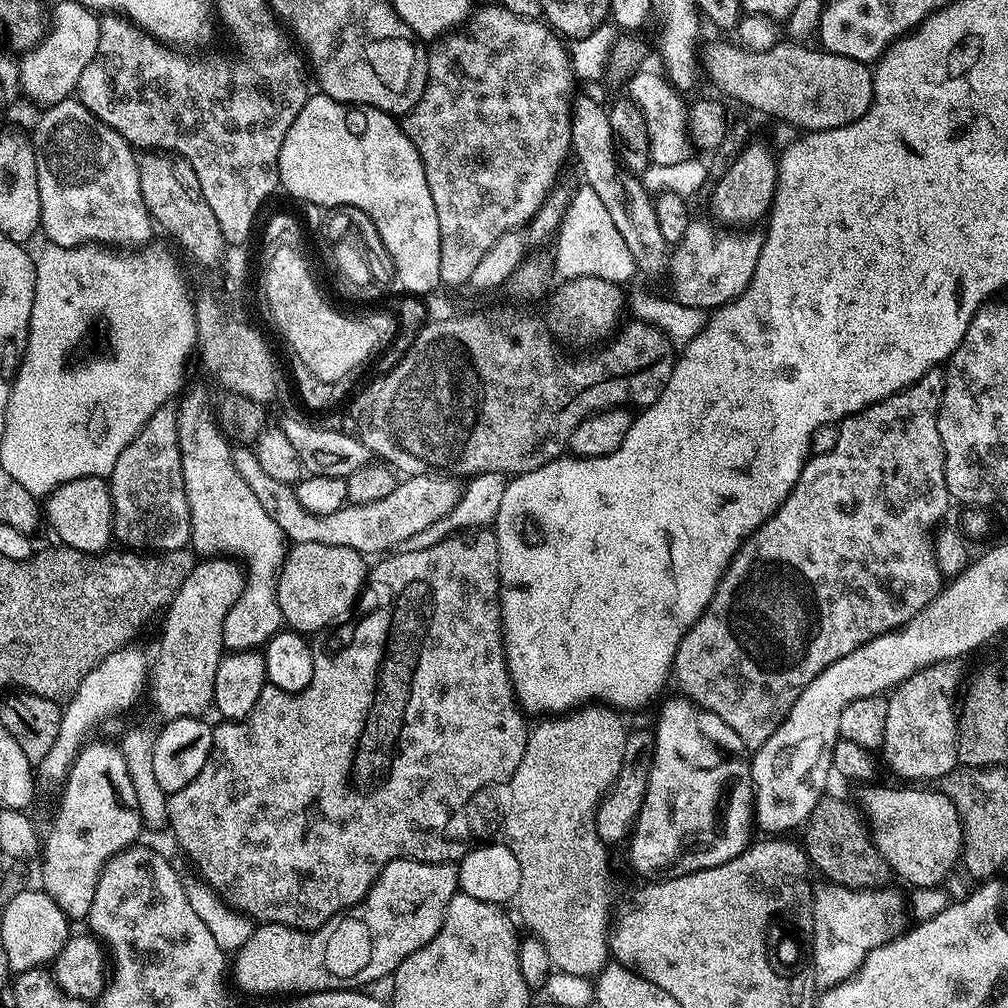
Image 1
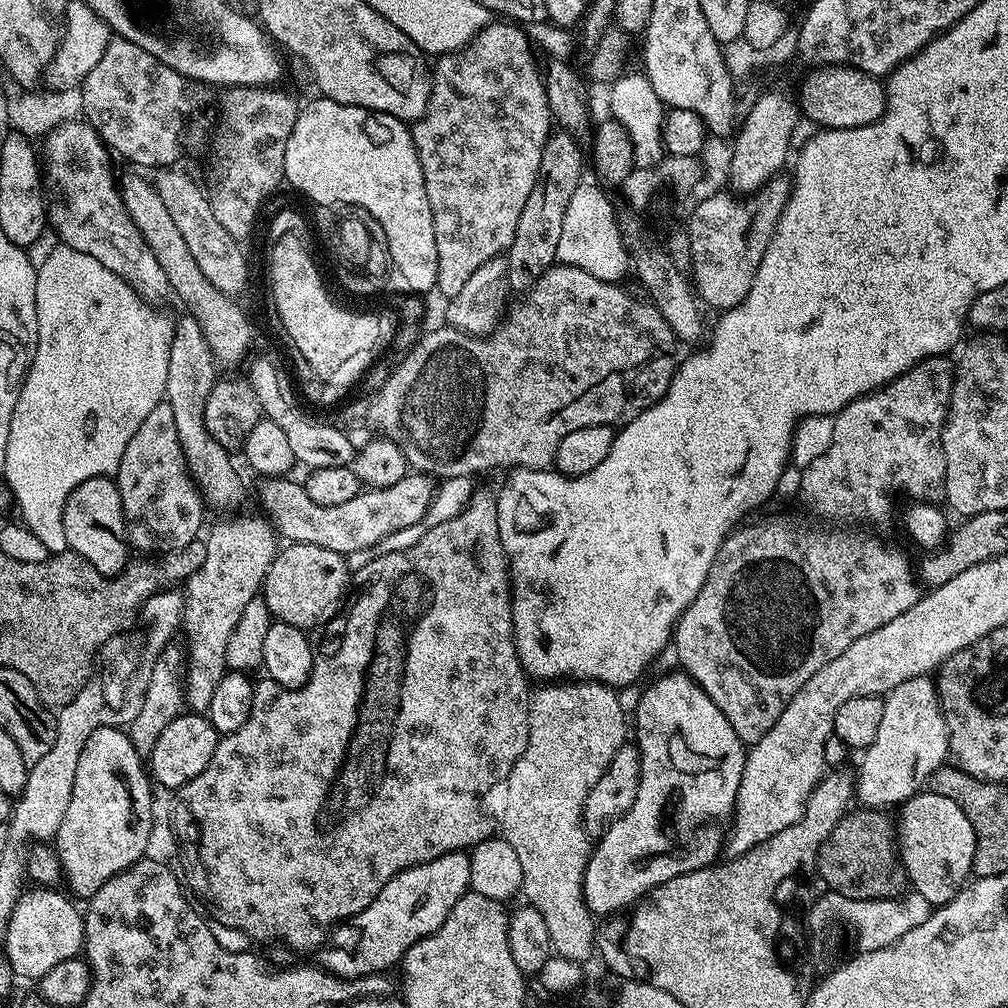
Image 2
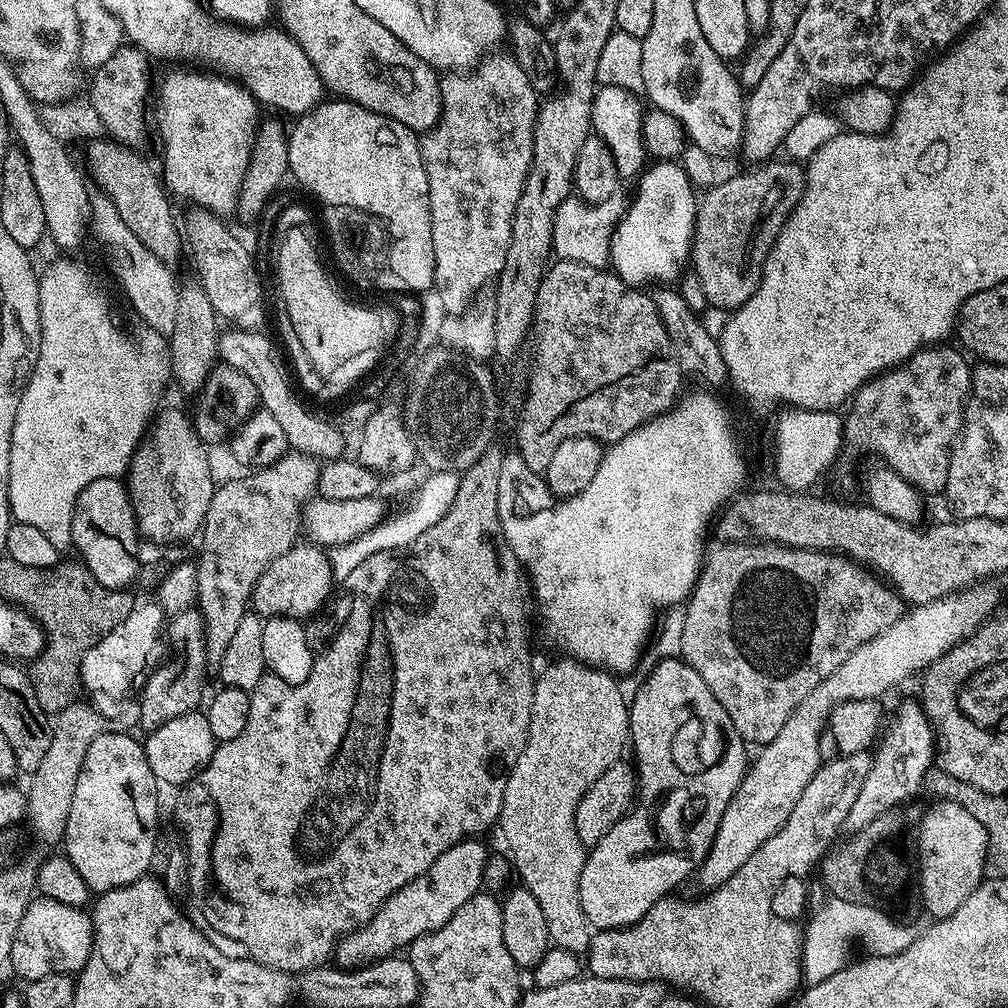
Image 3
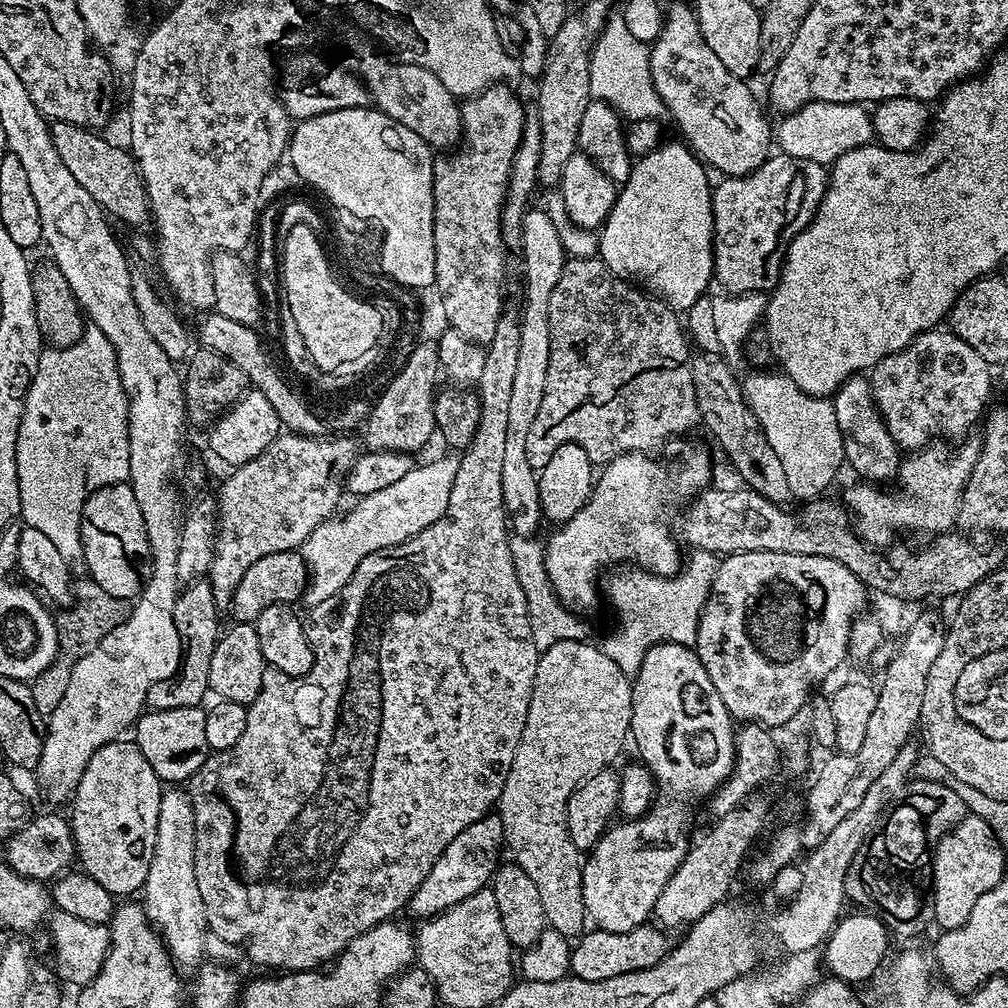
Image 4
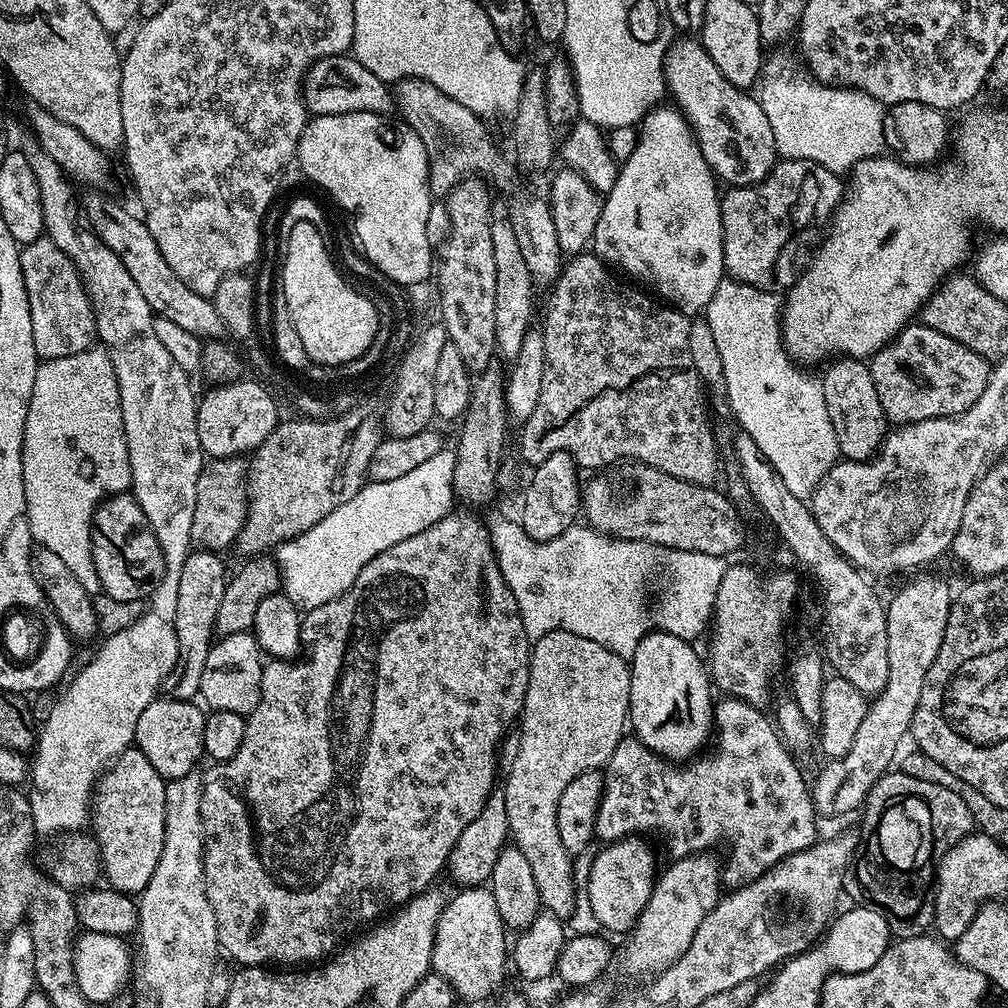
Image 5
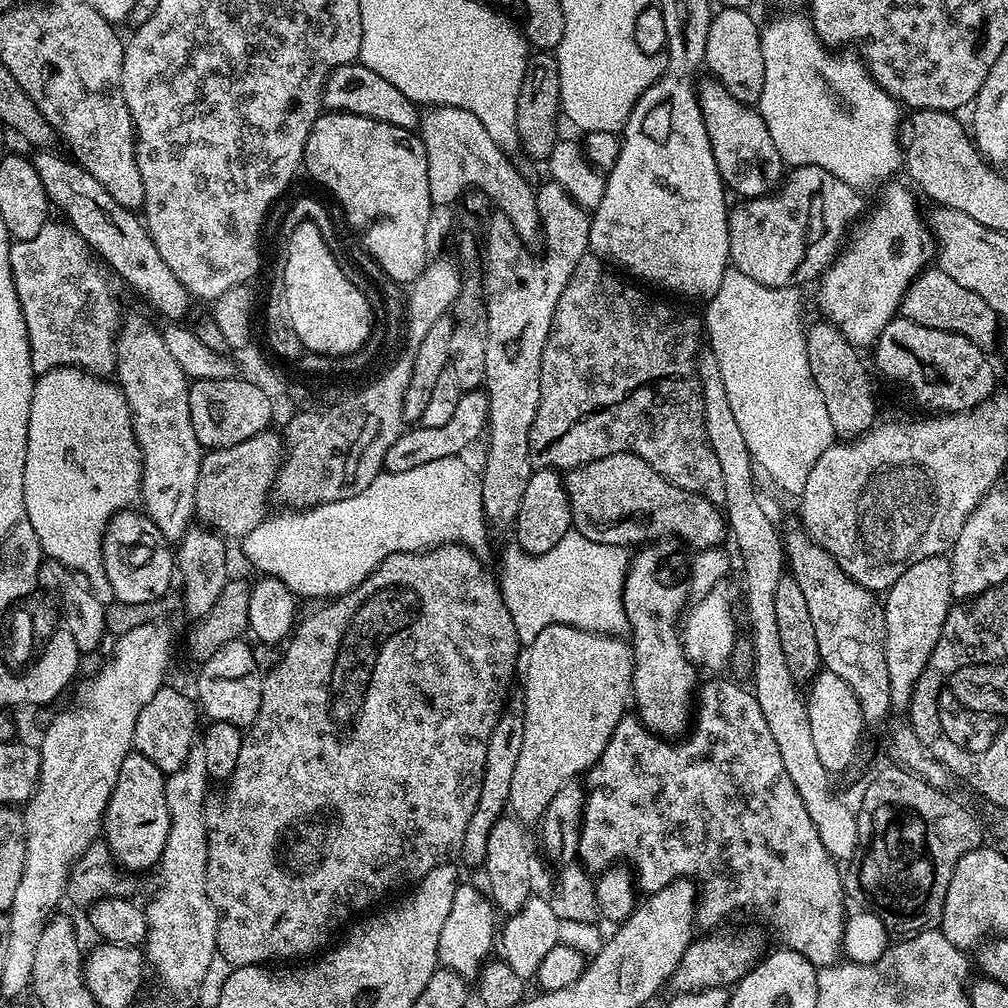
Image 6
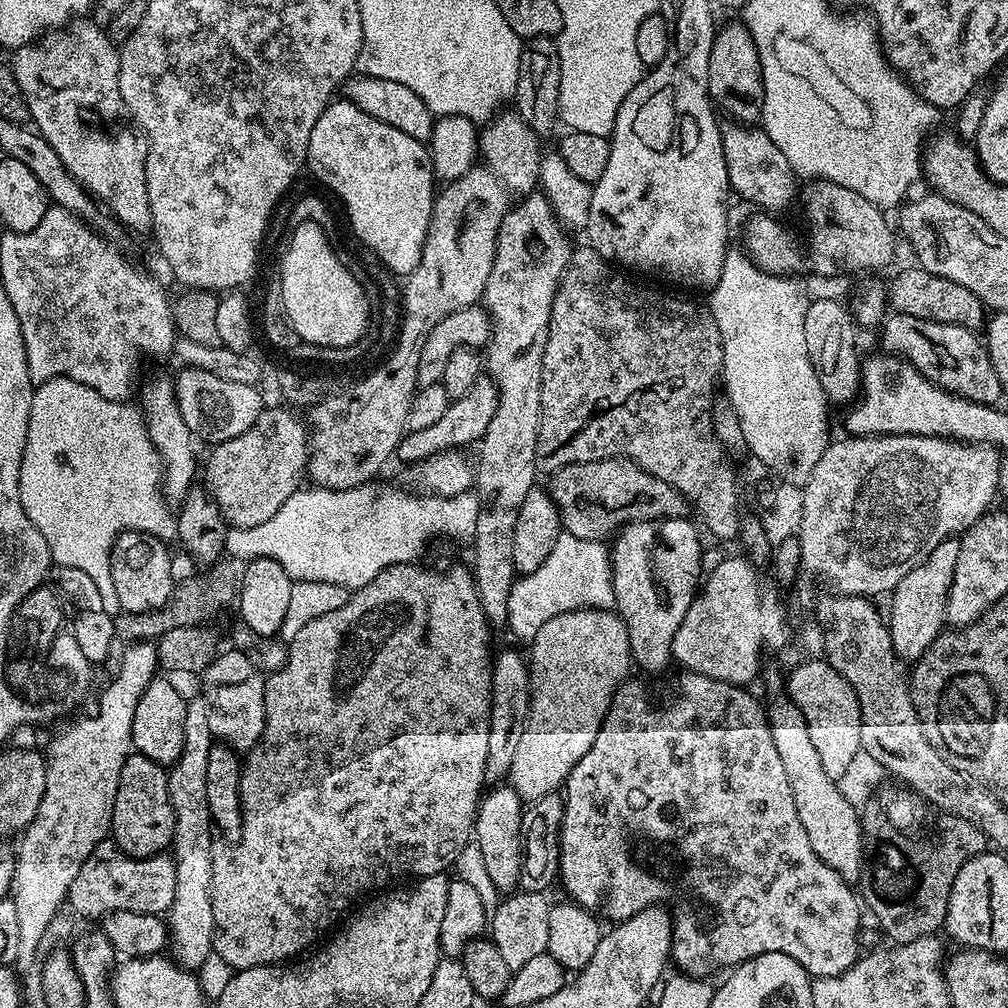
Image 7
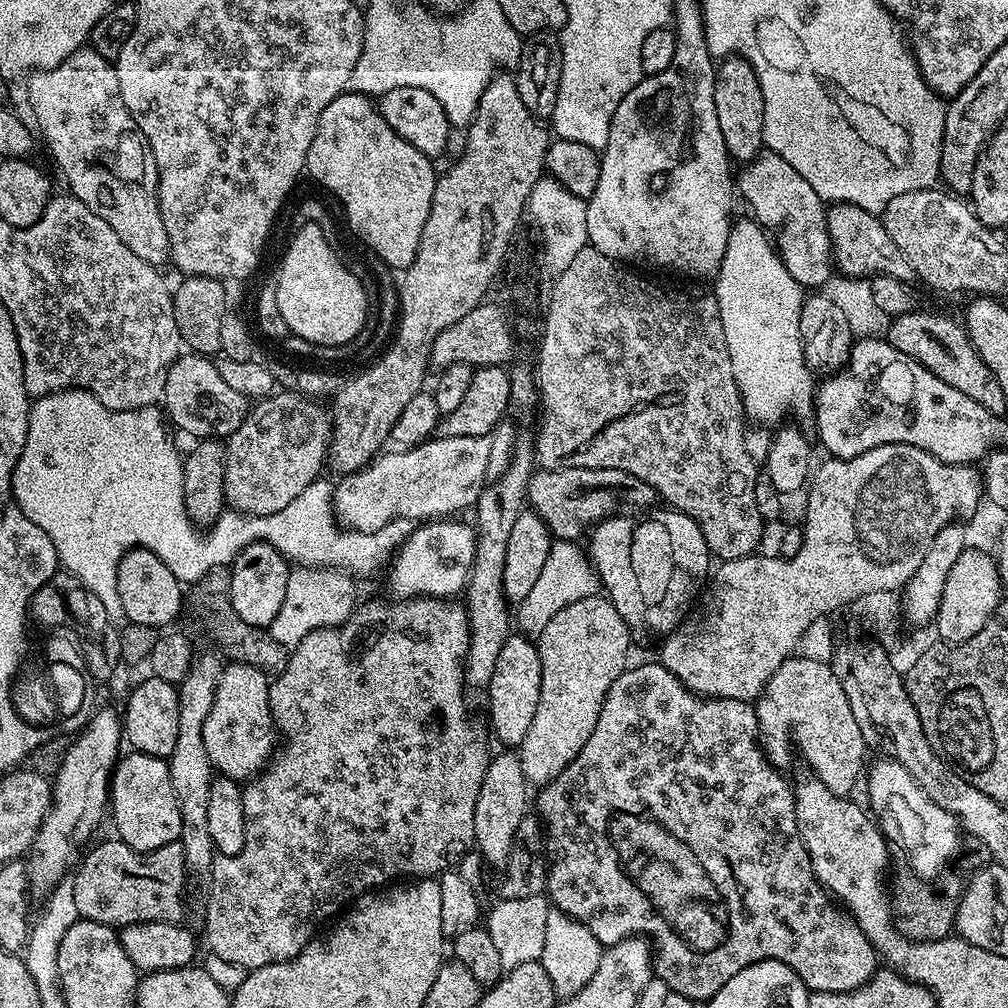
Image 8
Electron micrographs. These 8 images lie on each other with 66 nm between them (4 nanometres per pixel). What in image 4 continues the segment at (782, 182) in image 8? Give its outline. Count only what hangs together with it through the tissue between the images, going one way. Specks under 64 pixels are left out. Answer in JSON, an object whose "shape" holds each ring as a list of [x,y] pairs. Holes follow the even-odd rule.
{"shape":[[[691,3],[667,5],[664,28],[650,46],[650,70],[656,93],[659,94],[667,115],[676,119],[681,134],[685,136],[681,137],[709,169],[717,168],[721,172],[719,175],[724,178],[749,176],[758,170],[758,166],[762,166],[762,162],[768,160],[768,147],[771,144],[773,147],[774,144],[773,127],[768,126],[755,94],[748,89],[749,81],[730,74],[730,70],[726,70],[726,66],[722,66],[722,61],[714,55],[714,50],[706,46],[706,38]]]}

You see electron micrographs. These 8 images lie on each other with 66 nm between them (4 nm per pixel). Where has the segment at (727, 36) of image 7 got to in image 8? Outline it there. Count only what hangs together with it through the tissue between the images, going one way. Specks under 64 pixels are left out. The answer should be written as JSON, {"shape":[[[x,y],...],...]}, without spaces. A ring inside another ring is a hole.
{"shape":[[[729,56],[719,61],[716,69],[716,81],[714,82],[714,110],[718,110],[718,126],[722,126],[722,138],[726,142],[726,150],[733,161],[747,162],[753,160],[756,155],[765,147],[764,142],[764,99],[762,98],[762,86],[752,69],[752,63],[745,60],[742,56]]]}

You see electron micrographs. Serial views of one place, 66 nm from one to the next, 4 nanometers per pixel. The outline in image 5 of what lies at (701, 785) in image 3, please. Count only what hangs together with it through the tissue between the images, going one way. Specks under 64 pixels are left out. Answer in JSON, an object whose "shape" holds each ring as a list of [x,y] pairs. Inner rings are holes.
{"shape":[[[651,631],[642,638],[636,652],[630,659],[632,677],[630,678],[630,702],[628,703],[628,724],[634,731],[635,739],[645,744],[651,752],[657,752],[669,762],[684,762],[704,743],[709,743],[714,732],[714,699],[713,685],[710,683],[706,664],[700,661],[689,641],[675,637],[674,634]],[[639,835],[626,836],[622,840],[605,843],[601,847],[604,849],[595,853],[593,866],[590,867],[587,891],[594,917],[605,933],[631,933],[650,898],[653,886],[656,885],[658,875],[656,856],[652,853],[651,846],[644,840],[647,839]]]}

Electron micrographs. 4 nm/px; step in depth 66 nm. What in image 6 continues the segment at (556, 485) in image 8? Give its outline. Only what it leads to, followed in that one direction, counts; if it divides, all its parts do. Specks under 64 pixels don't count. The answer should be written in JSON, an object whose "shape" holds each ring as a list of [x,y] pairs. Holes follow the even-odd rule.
{"shape":[[[633,452],[606,454],[606,458],[571,469],[564,476],[564,489],[570,502],[572,528],[592,542],[644,546],[661,538],[675,538],[699,550],[721,547],[729,535],[721,505],[674,486]]]}

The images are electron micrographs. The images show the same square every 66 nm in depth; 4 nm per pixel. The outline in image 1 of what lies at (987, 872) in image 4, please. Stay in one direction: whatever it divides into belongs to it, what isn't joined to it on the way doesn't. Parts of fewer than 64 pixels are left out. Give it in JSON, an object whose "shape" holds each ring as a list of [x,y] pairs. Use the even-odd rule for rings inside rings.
{"shape":[[[876,786],[865,787],[862,808],[867,819],[872,819],[876,849],[889,869],[913,889],[943,885],[952,867],[957,867],[964,846],[964,825],[950,798],[939,790],[927,792],[924,786],[872,787]]]}

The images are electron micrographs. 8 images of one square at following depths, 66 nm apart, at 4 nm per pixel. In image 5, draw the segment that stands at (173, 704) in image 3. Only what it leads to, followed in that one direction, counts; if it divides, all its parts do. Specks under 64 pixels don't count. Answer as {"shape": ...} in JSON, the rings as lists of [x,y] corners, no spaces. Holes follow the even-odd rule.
{"shape":[[[194,550],[182,566],[182,578],[178,578],[178,610],[174,614],[174,626],[178,638],[178,658],[175,675],[171,677],[171,699],[195,701],[200,695],[202,670],[206,670],[206,658],[210,654],[217,635],[218,606],[226,583],[224,564],[215,551]]]}

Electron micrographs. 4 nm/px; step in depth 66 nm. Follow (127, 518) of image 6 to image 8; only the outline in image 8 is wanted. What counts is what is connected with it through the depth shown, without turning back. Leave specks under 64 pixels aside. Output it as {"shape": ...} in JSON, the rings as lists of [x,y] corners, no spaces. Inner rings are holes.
{"shape":[[[132,548],[121,558],[114,568],[114,596],[120,599],[120,608],[124,611],[124,620],[129,624],[141,624],[157,630],[167,629],[176,620],[176,615],[186,604],[186,596],[182,591],[182,585],[178,578],[154,554],[145,548]]]}

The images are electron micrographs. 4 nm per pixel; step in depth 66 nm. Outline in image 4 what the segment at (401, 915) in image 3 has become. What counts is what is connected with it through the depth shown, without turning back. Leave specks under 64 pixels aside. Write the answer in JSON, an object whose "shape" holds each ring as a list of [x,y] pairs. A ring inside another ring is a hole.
{"shape":[[[489,814],[483,816],[474,826],[462,830],[450,846],[434,862],[430,874],[418,886],[418,890],[413,894],[410,901],[410,909],[419,918],[431,918],[439,916],[441,912],[447,912],[458,902],[470,898],[479,888],[485,887],[496,873],[498,865],[501,863],[500,848],[505,847],[504,827],[499,815]]]}

